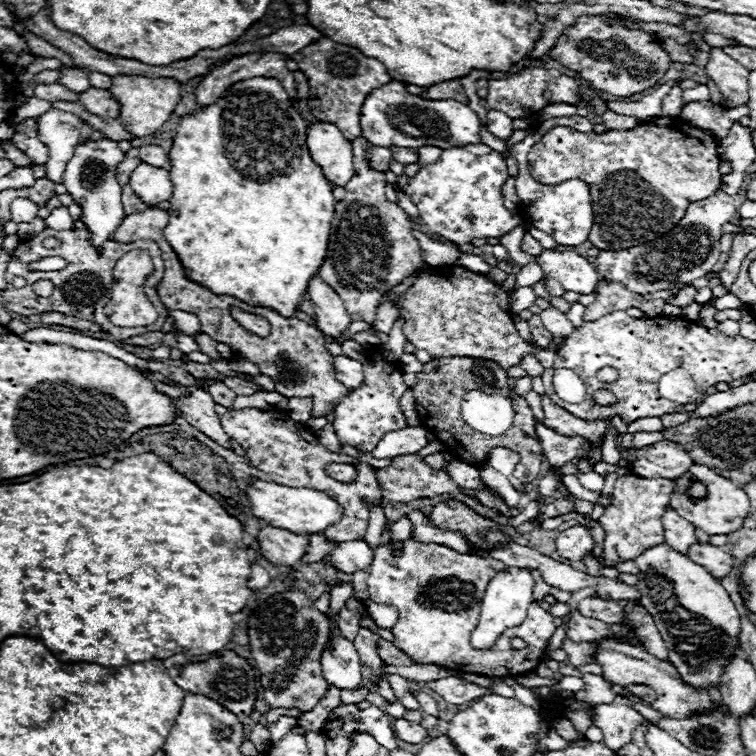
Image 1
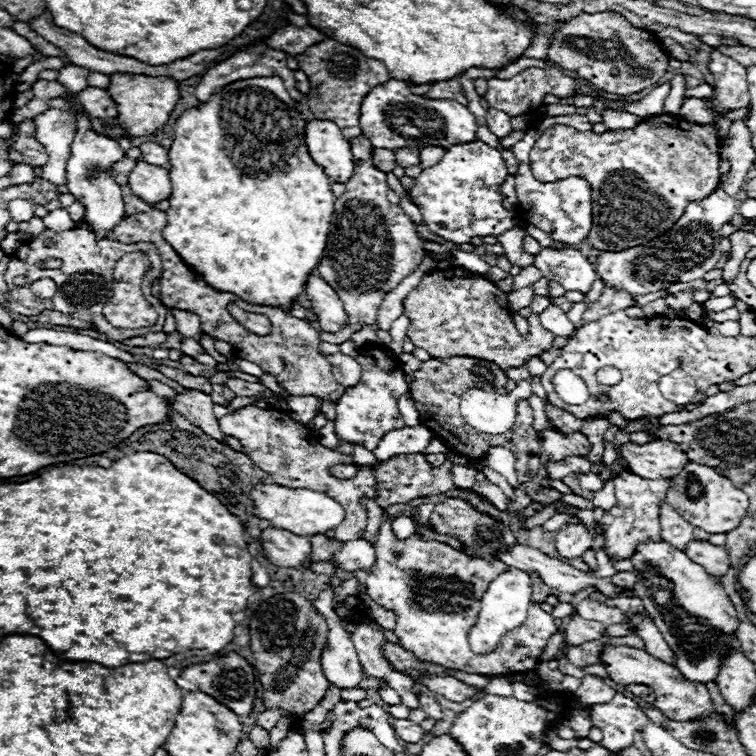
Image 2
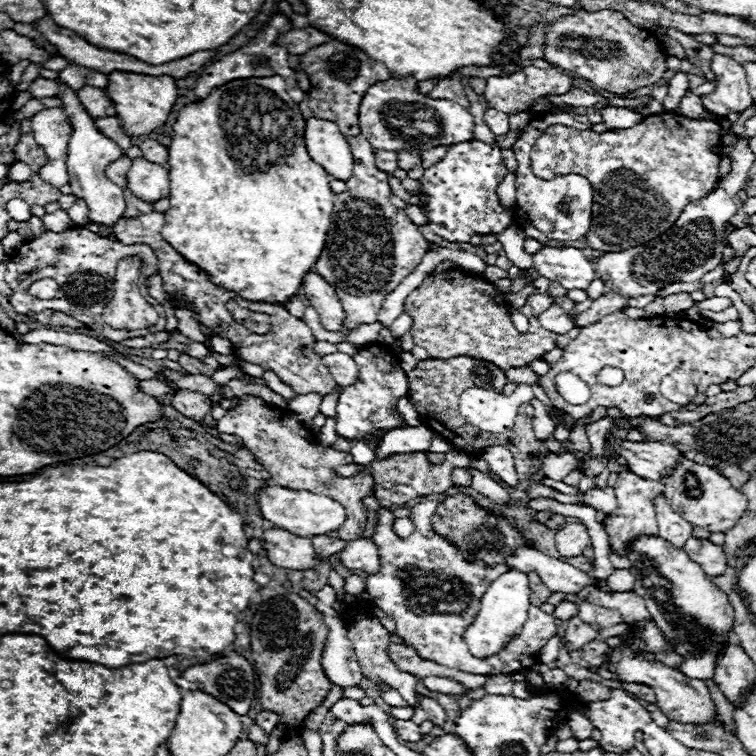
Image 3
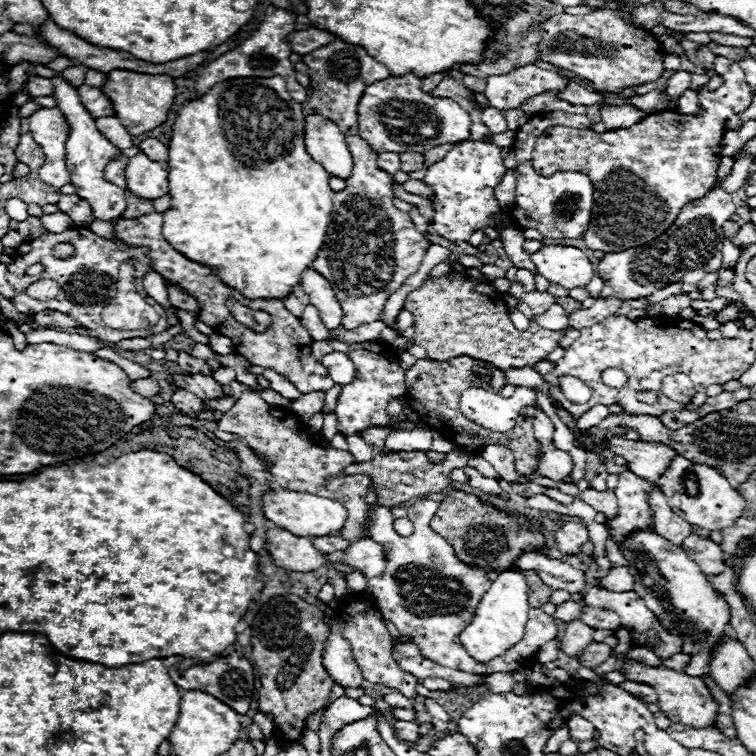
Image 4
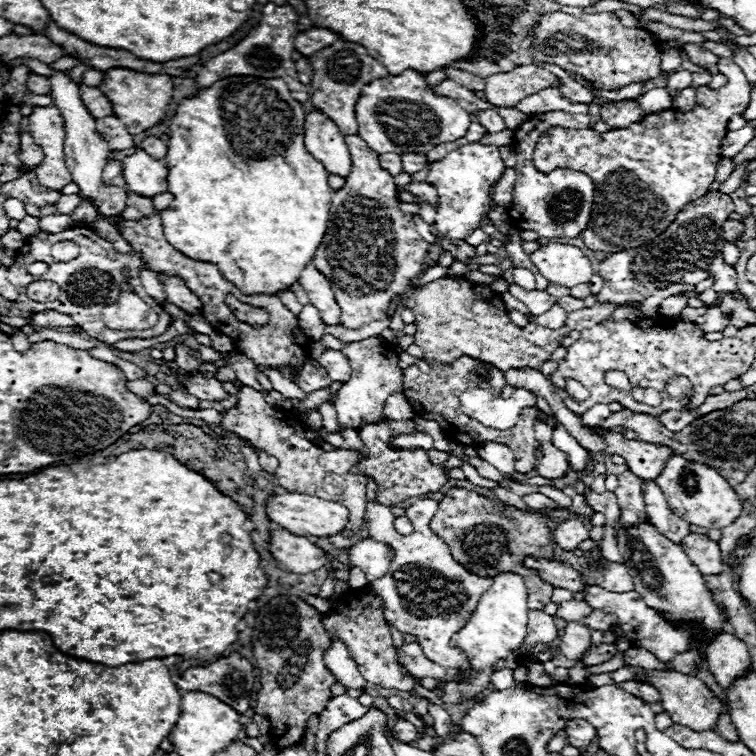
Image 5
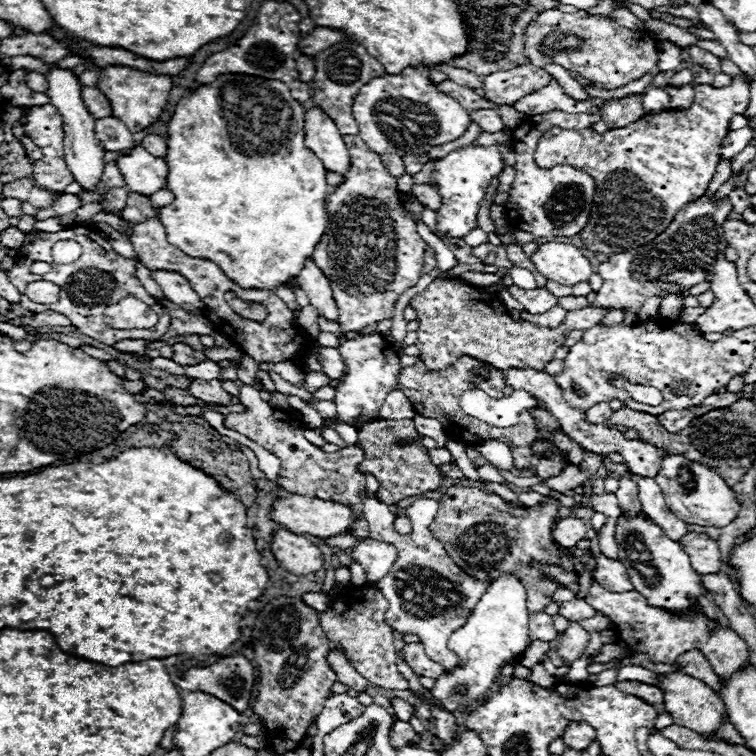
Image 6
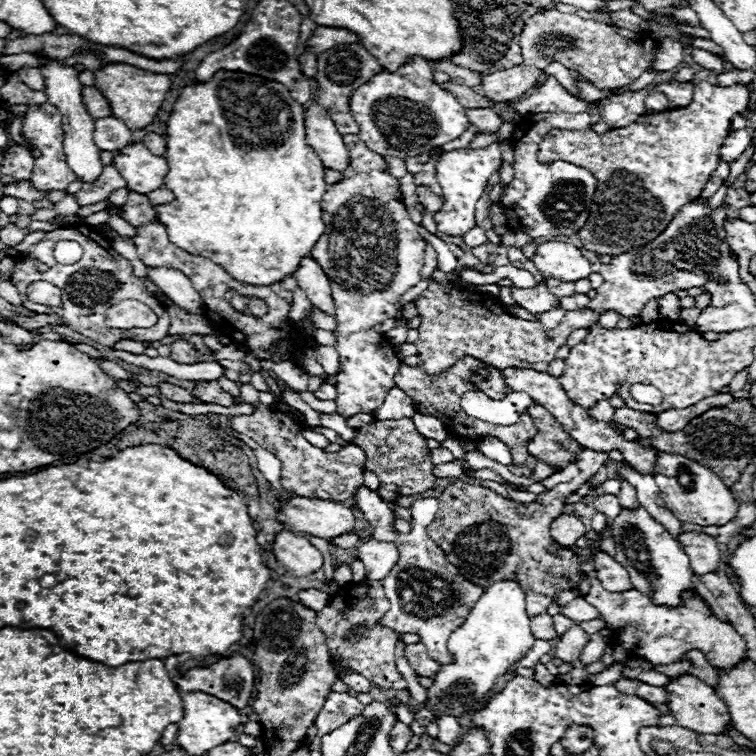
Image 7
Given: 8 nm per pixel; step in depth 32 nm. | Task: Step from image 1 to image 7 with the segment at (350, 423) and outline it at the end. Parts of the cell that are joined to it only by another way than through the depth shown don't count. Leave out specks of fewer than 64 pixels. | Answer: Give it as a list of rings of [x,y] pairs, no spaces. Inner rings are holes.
[[[346,134],[344,144],[350,152],[350,164],[342,172],[342,182],[330,186],[324,194],[324,222],[326,230],[312,248],[312,258],[324,268],[324,274],[330,278],[334,306],[336,306],[336,350],[342,360],[342,370],[336,382],[336,404],[338,414],[346,420],[354,414],[370,414],[382,406],[386,394],[396,386],[394,376],[400,368],[400,358],[390,342],[386,342],[384,332],[378,328],[384,320],[396,316],[396,304],[400,296],[420,282],[420,268],[424,266],[424,248],[426,242],[418,234],[418,226],[410,220],[408,210],[402,202],[402,192],[398,190],[398,180],[390,176],[388,166],[382,156],[366,148],[366,144],[356,134]]]

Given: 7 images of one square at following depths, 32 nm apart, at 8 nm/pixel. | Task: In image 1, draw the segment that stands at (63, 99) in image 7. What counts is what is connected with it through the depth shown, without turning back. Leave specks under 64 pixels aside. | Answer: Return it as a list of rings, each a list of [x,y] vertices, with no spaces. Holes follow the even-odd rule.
[[[102,140],[102,142],[86,142],[76,148],[74,156],[68,160],[62,184],[66,186],[66,192],[74,198],[74,204],[82,208],[80,220],[86,224],[86,230],[90,234],[90,244],[102,252],[102,244],[112,238],[116,228],[124,220],[124,208],[122,208],[122,192],[120,184],[116,180],[116,166],[120,160],[124,160],[126,154],[118,148],[118,142],[114,140]]]

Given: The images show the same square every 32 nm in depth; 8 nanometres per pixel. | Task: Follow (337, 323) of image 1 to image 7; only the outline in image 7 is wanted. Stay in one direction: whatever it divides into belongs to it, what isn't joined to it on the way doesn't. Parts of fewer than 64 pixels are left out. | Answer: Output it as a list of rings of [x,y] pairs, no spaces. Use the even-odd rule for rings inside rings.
[[[306,256],[300,264],[300,270],[294,274],[300,290],[310,298],[312,306],[334,316],[334,298],[330,290],[330,280],[318,262],[312,256]]]

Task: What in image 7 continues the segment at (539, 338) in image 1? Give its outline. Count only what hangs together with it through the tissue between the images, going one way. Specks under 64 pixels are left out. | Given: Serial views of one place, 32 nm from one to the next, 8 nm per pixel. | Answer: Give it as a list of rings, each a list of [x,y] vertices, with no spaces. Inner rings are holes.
[[[430,282],[428,290],[414,298],[414,306],[420,316],[420,338],[416,342],[416,348],[422,368],[428,374],[444,372],[462,356],[474,356],[500,370],[532,368],[546,372],[548,364],[556,356],[556,350],[564,346],[570,332],[578,328],[590,328],[600,318],[600,314],[592,310],[572,310],[566,312],[564,320],[556,328],[544,330],[540,322],[528,322],[508,314],[496,296],[446,282]]]

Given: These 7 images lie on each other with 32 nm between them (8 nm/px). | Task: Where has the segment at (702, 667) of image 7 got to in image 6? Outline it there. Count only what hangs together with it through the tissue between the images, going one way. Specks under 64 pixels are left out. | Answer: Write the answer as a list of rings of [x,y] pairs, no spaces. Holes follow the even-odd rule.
[[[688,650],[682,658],[678,658],[674,662],[678,666],[678,670],[682,674],[694,676],[698,680],[702,680],[704,684],[708,684],[716,694],[720,694],[720,682],[716,678],[716,674],[712,672],[712,666],[708,664],[708,660],[704,658],[704,654],[700,650]]]

